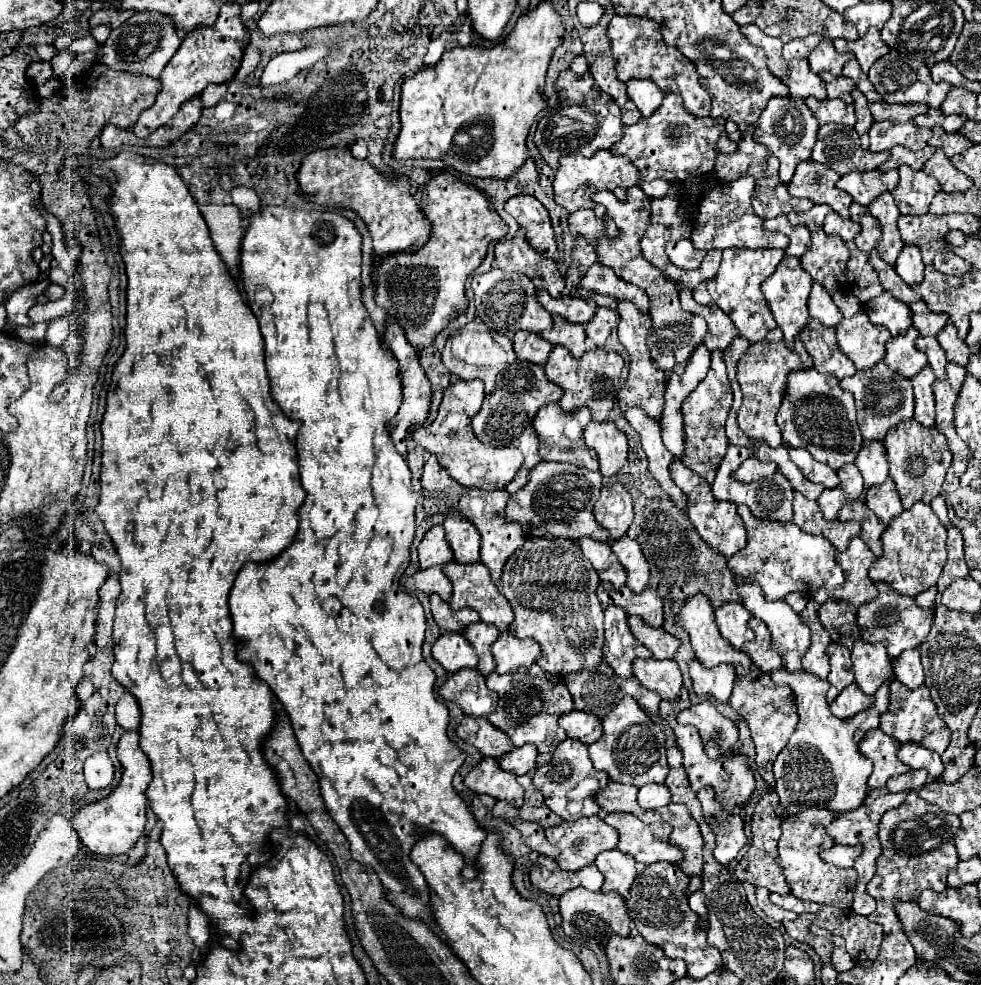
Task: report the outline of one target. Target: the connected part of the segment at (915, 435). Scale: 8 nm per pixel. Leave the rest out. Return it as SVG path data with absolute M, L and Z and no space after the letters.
M911 418L901 422L899 428L887 432L883 446L887 450L887 458L891 464L889 476L897 486L903 508L909 510L915 502L929 504L939 494L951 464L951 452L947 448L945 436L937 428L925 428Z

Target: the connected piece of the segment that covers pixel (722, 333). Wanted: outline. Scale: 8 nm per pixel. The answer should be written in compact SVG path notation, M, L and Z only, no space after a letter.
M681 290L681 304L683 304L685 310L689 310L693 314L699 314L707 320L709 332L703 340L707 350L723 350L723 348L727 348L727 344L731 344L731 340L735 336L739 336L739 330L735 328L731 318L715 302L707 304L707 306L697 304L689 290Z

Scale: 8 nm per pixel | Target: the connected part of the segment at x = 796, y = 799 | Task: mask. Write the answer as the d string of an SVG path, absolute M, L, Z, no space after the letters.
M777 670L770 672L770 675L775 684L787 684L793 688L799 714L795 734L773 762L775 790L779 794L781 808L787 814L799 814L803 812L803 808L813 806L831 808L837 814L859 808L867 796L867 778L873 768L871 760L867 760L867 756L859 752L859 740L867 730L879 726L879 716L889 706L887 684L891 684L891 680L879 686L879 690L875 692L875 704L869 710L859 712L857 718L841 720L831 714L825 700L825 694L829 690L827 680L819 680L809 672Z

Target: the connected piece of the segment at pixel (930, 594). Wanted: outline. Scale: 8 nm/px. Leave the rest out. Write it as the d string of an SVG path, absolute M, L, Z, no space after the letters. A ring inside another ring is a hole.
M929 588L927 592L921 592L919 596L915 596L915 602L919 604L919 608L923 610L931 610L935 606L935 594L937 594L937 588Z

